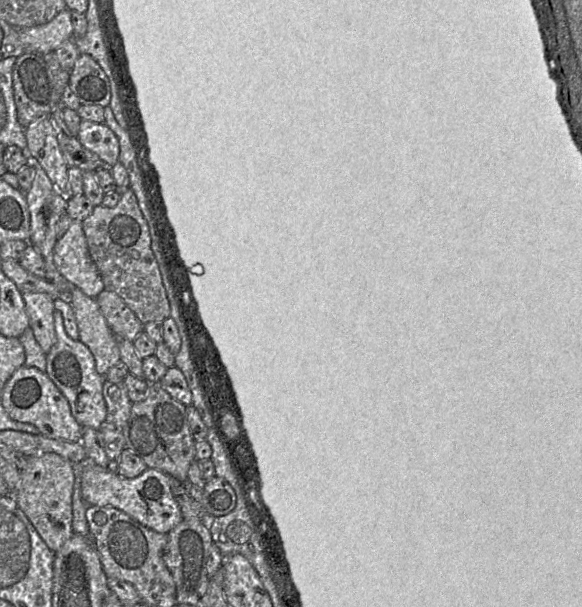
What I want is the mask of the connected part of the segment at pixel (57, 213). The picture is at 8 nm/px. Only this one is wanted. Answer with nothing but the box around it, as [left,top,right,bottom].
[25,164,72,295]

